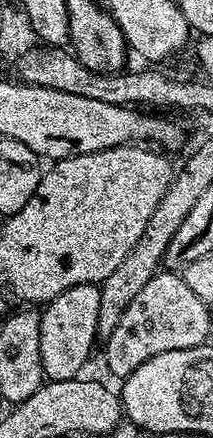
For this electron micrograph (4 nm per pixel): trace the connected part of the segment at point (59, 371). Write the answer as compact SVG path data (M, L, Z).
M77 284L68 290L64 290L55 300L49 301L41 309L40 315L40 358L42 359L43 373L51 380L72 380L79 375L78 372L86 364L90 351L94 348L94 335L98 332L100 321L97 314L100 309L101 290L97 284Z

